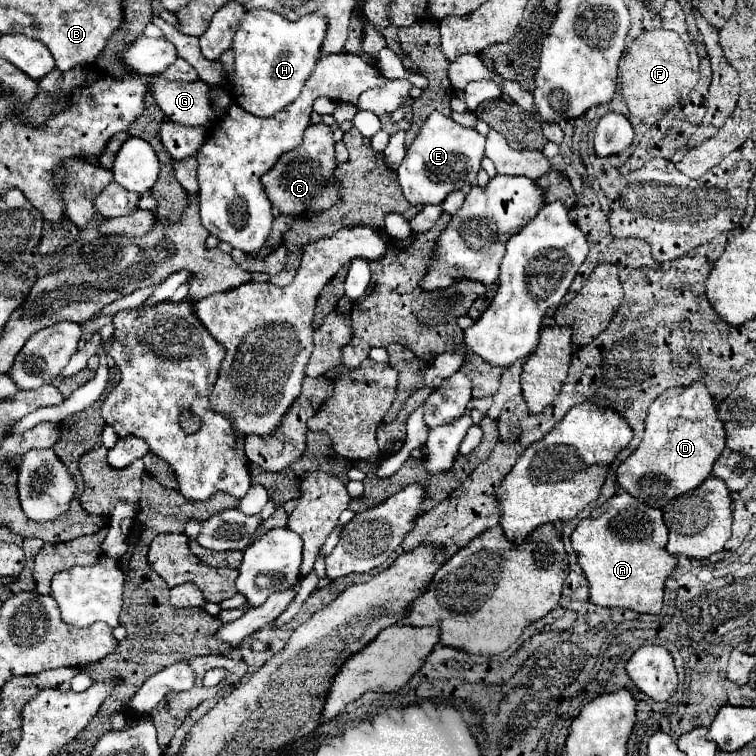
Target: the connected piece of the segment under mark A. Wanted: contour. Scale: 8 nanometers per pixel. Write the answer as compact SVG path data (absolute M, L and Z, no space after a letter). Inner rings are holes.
M620 493L582 519L570 539L588 579L592 603L636 613L660 613L664 581L678 561L676 555L666 553L668 529L660 509L642 505L628 493Z

